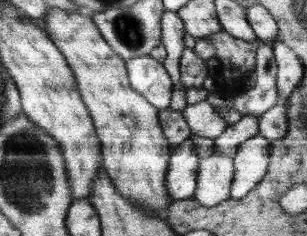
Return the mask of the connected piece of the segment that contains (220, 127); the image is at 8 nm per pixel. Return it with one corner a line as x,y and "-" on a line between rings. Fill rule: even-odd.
206,100
187,105
183,110
184,119
190,128
190,134
198,134
215,139
224,132
229,125
218,115
212,104

